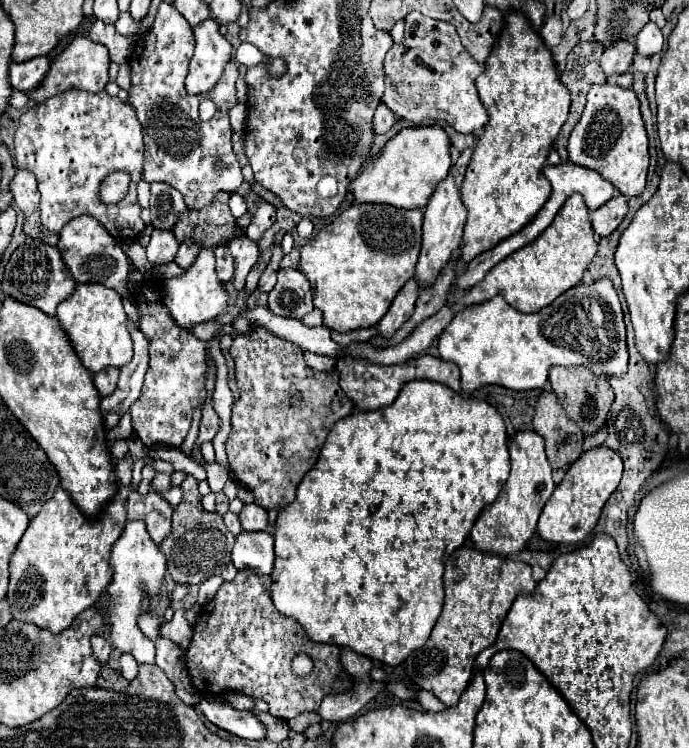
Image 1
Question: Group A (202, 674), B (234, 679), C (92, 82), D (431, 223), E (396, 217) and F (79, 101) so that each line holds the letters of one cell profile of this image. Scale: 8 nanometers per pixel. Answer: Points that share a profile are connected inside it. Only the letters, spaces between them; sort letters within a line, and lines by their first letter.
A B
C
D
E
F

